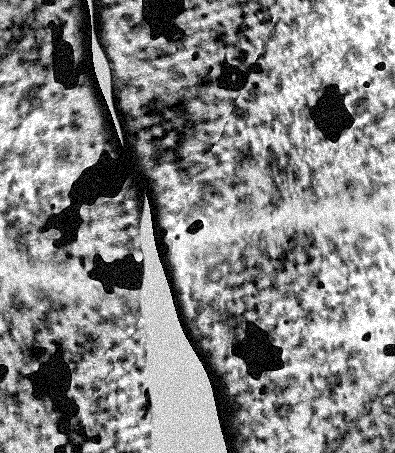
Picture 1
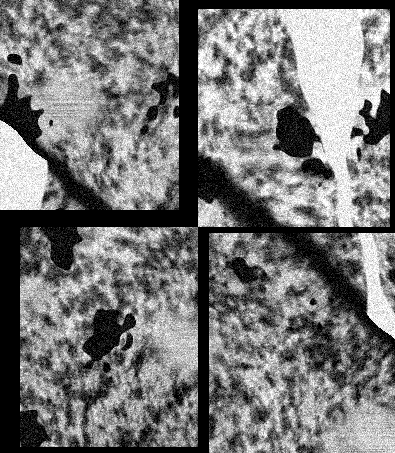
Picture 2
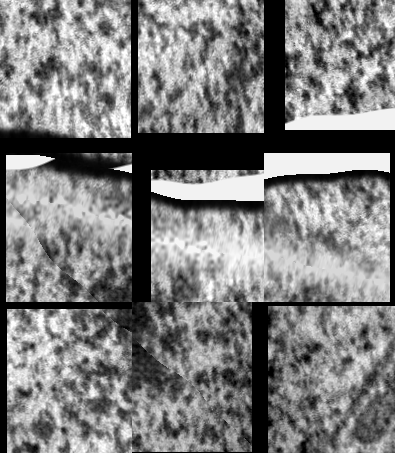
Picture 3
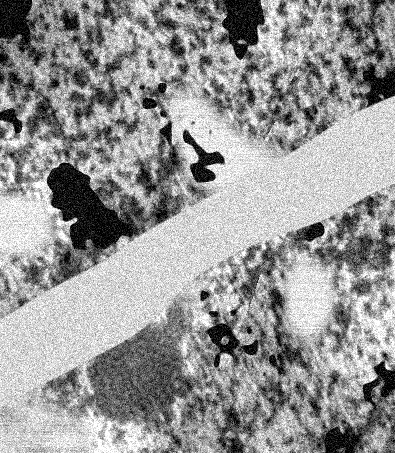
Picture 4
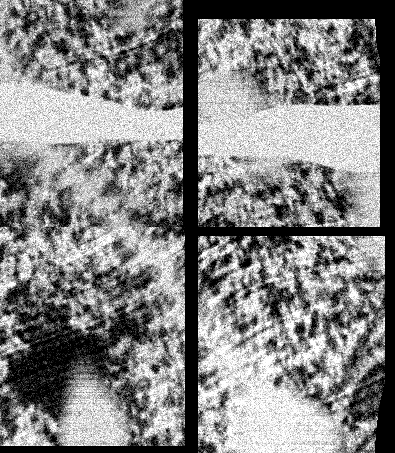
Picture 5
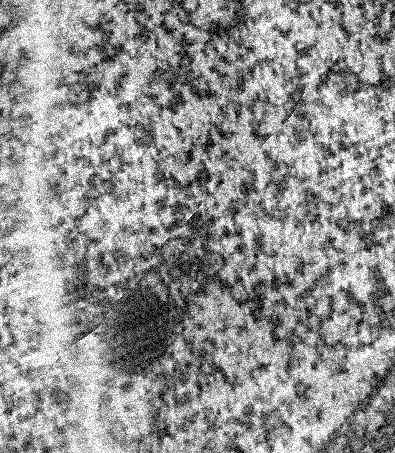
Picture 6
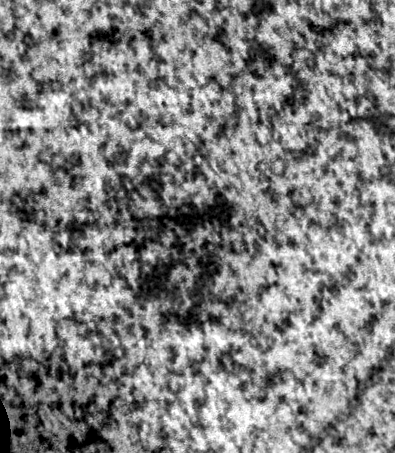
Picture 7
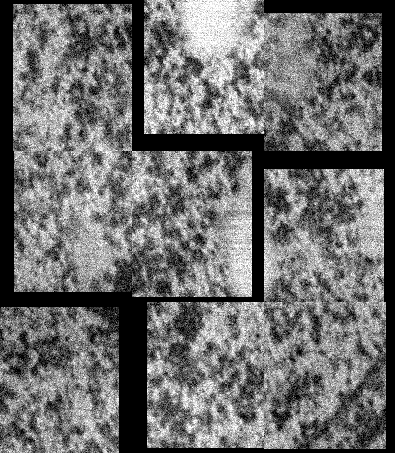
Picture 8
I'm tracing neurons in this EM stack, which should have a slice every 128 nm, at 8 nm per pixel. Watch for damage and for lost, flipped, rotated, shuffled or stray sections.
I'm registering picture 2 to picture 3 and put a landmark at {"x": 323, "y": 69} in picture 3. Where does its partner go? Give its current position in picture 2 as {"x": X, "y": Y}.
{"x": 169, "y": 372}

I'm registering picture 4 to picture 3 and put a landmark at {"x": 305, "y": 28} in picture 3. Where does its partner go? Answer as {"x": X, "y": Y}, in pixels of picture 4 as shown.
{"x": 292, "y": 58}

